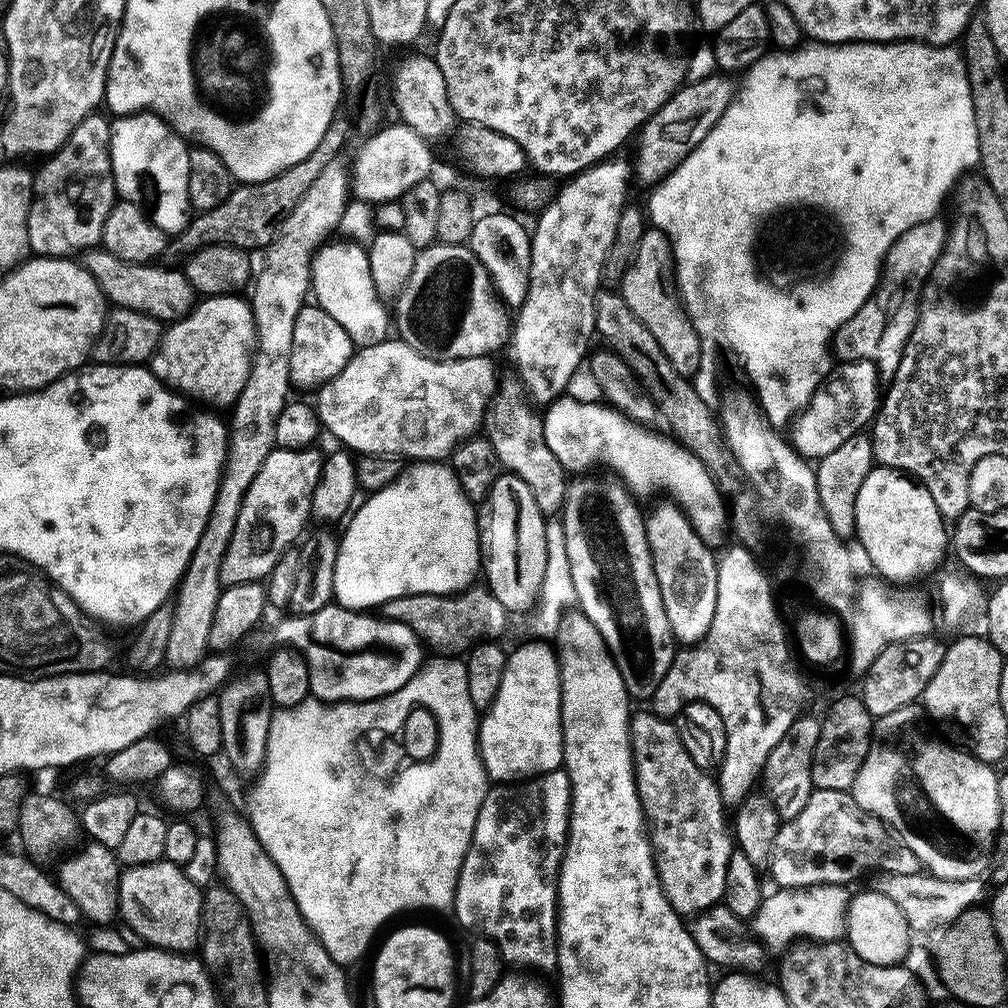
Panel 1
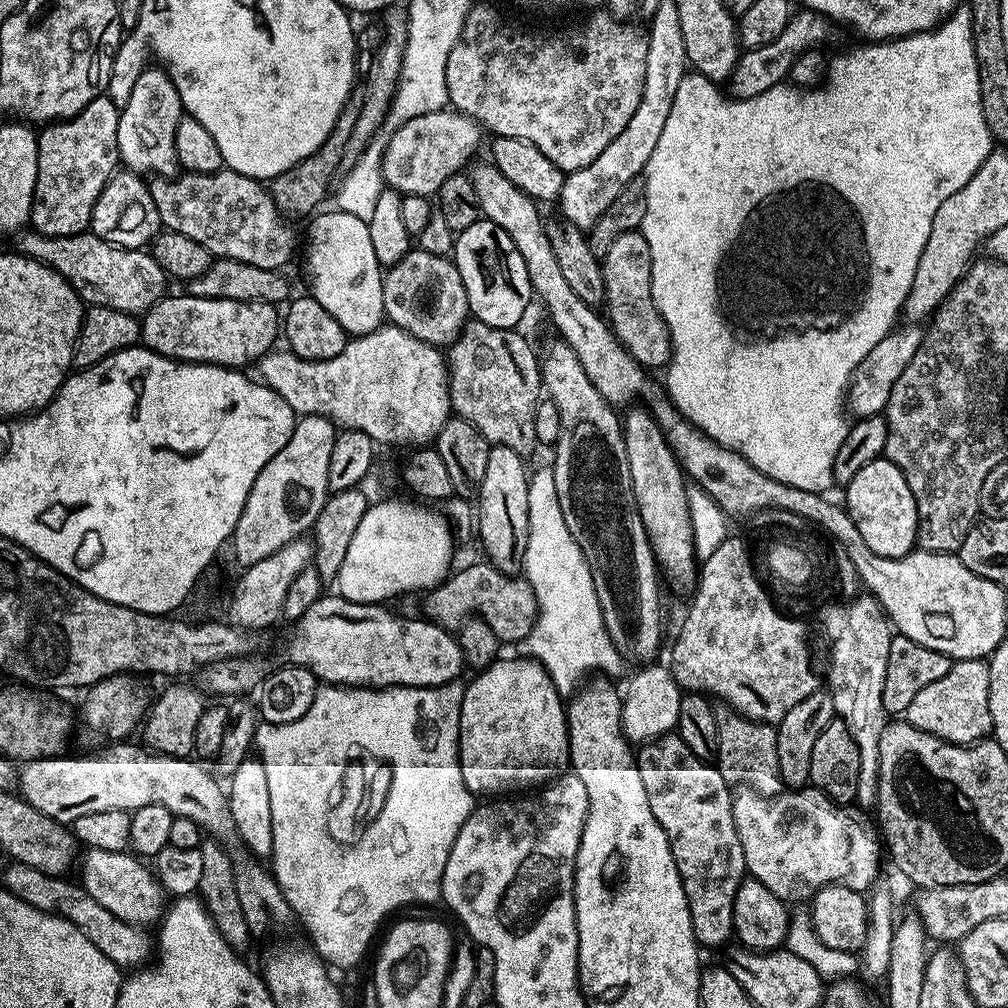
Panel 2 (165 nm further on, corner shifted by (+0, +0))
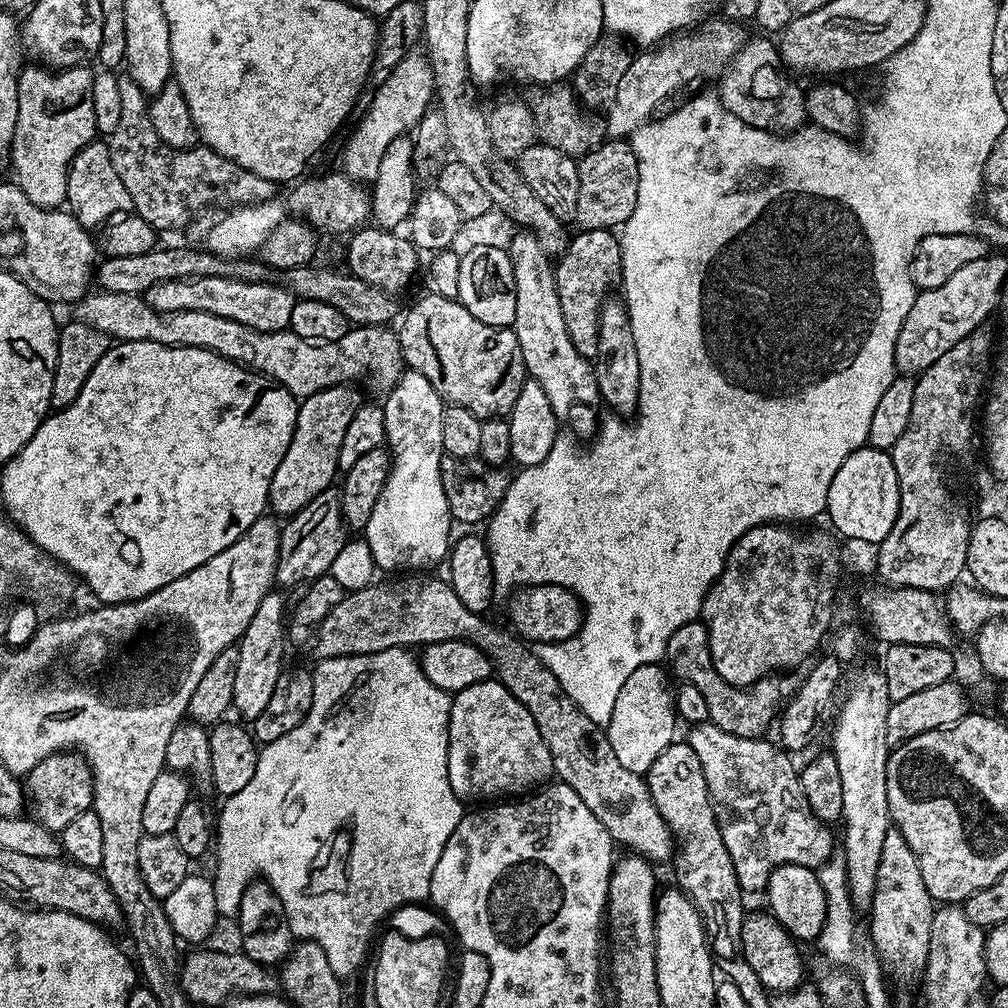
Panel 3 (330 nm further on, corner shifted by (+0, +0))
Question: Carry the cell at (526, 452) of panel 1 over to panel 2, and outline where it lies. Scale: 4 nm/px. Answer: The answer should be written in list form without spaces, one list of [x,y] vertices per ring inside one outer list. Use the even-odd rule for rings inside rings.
[[[469,319],[461,333],[452,341],[446,352],[448,374],[448,396],[452,400],[453,413],[459,419],[470,422],[488,439],[489,445],[510,446],[519,456],[528,458],[538,448],[534,418],[536,406],[542,400],[542,377],[538,352],[520,333],[511,328],[486,326],[481,320]]]

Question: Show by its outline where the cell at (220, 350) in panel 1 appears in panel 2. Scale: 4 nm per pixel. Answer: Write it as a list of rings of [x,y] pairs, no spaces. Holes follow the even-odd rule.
[[[181,294],[165,295],[140,320],[140,338],[143,347],[168,356],[171,360],[185,360],[187,364],[220,364],[224,368],[243,369],[243,364],[255,365],[260,357],[273,351],[272,344],[282,332],[282,316],[277,305],[266,302],[234,302],[218,298],[198,298]]]

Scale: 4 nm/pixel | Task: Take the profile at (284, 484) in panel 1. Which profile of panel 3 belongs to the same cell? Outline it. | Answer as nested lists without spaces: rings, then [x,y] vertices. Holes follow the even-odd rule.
[[[335,384],[332,388],[323,388],[321,392],[315,392],[299,401],[292,441],[286,454],[282,454],[282,462],[278,462],[278,470],[274,470],[274,478],[268,491],[268,503],[277,517],[295,516],[314,497],[333,487],[338,476],[336,459],[342,446],[342,438],[346,434],[346,426],[350,426],[350,418],[354,418],[362,403],[362,397],[356,388],[359,387]]]

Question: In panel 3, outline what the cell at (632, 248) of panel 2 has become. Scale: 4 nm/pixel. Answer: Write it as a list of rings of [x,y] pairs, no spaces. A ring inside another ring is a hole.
[[[607,228],[577,233],[569,239],[567,250],[554,264],[558,302],[562,306],[562,318],[566,318],[570,342],[574,342],[578,354],[592,358],[598,350],[598,322],[601,307],[609,295],[608,283],[621,275],[620,242],[617,233]]]

